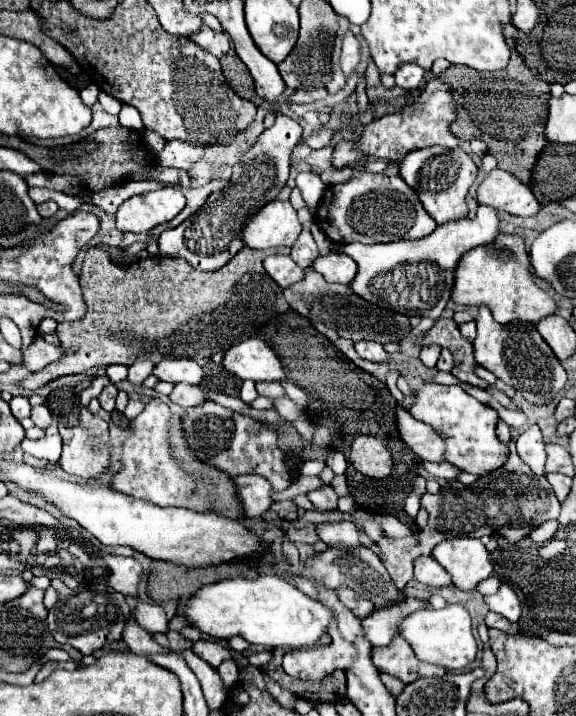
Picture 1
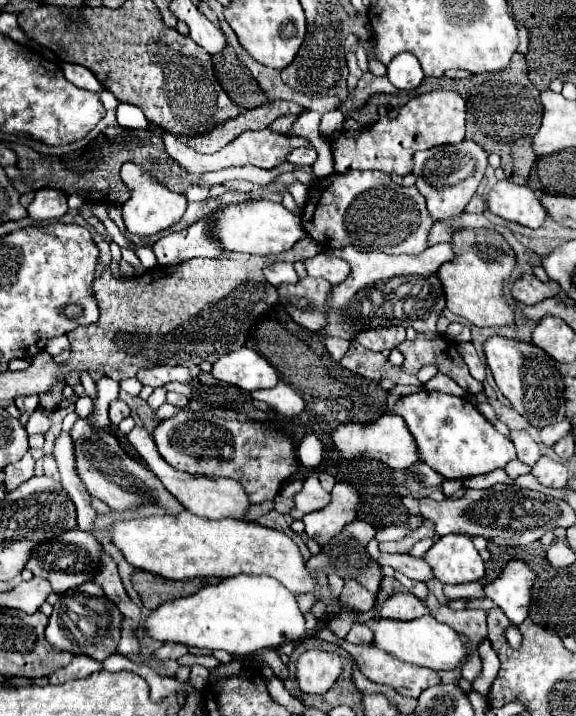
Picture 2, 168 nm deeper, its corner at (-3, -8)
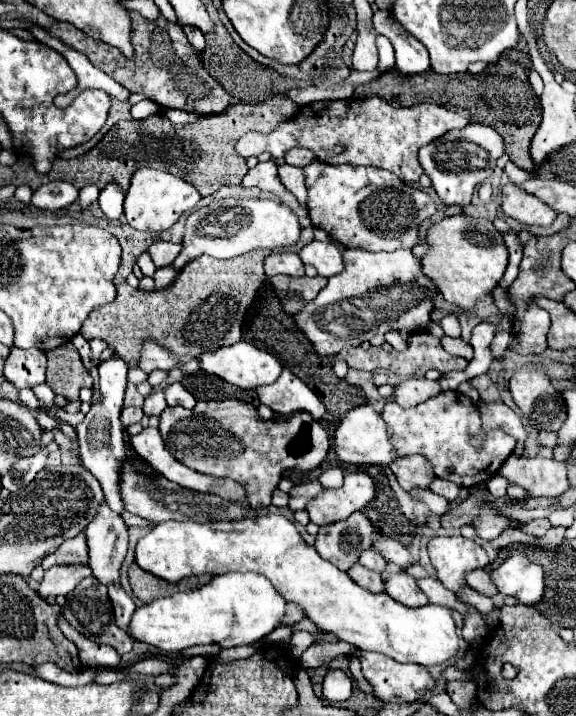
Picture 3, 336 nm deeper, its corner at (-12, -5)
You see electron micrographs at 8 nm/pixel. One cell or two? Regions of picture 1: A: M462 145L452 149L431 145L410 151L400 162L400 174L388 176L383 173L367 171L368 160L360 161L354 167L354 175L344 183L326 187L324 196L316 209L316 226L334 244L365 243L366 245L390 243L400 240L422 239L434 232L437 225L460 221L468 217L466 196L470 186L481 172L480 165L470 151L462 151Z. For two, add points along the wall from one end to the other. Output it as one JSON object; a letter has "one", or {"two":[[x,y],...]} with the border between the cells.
{"A":{"two":[[398,175],[413,189],[424,210],[437,224]]}}

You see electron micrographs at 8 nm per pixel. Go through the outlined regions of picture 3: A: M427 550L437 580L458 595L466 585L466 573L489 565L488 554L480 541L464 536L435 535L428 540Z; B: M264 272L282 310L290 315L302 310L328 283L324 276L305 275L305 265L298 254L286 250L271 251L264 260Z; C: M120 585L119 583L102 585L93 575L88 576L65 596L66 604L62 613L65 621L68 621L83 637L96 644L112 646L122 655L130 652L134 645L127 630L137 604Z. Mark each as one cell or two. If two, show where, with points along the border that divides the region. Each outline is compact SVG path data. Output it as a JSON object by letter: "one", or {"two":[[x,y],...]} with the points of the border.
{"A":"one","B":{"two":[[305,275],[293,276],[280,273],[268,279]]},"C":{"two":[[107,585],[107,596],[111,604],[115,623],[126,631]]}}

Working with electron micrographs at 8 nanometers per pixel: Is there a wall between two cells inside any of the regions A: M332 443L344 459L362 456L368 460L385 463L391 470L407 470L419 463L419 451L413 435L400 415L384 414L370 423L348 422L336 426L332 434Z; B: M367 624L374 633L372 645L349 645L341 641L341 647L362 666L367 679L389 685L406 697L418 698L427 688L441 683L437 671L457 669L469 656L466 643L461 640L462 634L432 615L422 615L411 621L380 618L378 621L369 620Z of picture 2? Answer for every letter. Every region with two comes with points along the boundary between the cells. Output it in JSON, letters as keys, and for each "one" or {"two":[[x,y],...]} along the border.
{"A":"one","B":{"two":[[372,645],[403,661],[425,666],[436,671]]}}

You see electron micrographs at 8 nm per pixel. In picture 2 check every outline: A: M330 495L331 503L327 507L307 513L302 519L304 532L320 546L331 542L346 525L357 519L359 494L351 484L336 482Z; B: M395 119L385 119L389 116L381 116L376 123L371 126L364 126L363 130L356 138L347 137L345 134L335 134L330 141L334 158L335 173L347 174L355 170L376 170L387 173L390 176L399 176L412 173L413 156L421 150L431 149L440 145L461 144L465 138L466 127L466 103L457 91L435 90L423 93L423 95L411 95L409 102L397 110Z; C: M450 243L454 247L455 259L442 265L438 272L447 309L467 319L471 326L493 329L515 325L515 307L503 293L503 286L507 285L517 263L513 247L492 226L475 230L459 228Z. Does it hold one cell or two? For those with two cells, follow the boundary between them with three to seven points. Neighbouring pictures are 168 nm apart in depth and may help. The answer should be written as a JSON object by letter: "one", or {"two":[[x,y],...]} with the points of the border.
{"A":"one","B":"one","C":"one"}

